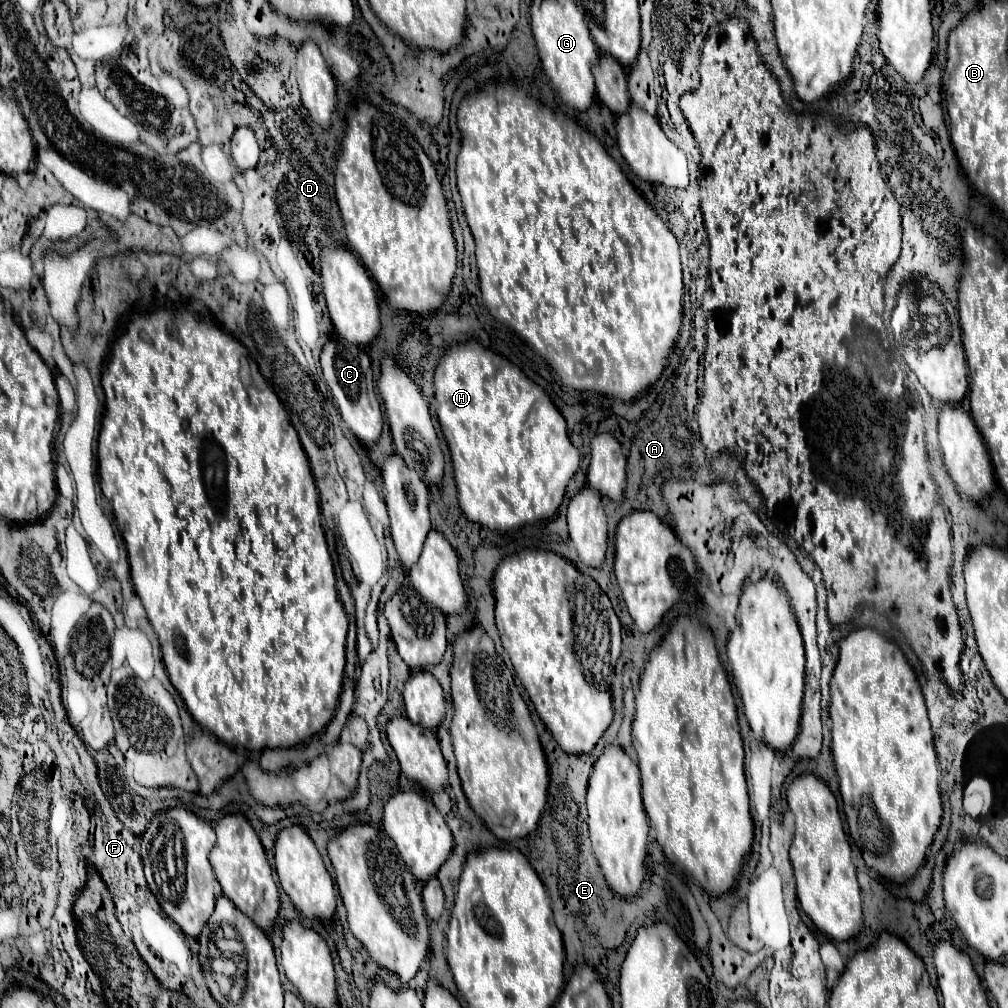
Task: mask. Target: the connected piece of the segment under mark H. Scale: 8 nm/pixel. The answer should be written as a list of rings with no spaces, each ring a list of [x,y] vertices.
[[[467,341],[463,345],[453,345],[449,347],[437,369],[435,369],[435,399],[437,399],[437,417],[439,417],[439,423],[441,423],[441,429],[443,429],[443,435],[447,439],[447,445],[449,445],[449,451],[451,451],[451,459],[453,459],[453,469],[455,469],[455,481],[459,481],[459,505],[463,509],[463,513],[467,515],[469,521],[473,523],[479,523],[481,527],[487,527],[491,531],[509,531],[513,527],[523,527],[523,525],[531,525],[535,521],[543,521],[543,519],[551,519],[561,501],[563,501],[563,495],[565,495],[565,489],[571,481],[571,477],[575,475],[575,471],[579,469],[579,453],[577,449],[571,445],[569,441],[569,435],[567,435],[567,425],[565,425],[565,419],[563,415],[557,411],[557,407],[551,403],[551,399],[547,397],[547,393],[535,385],[531,379],[527,379],[515,365],[511,365],[509,361],[505,361],[501,355],[481,347],[477,341]]]

